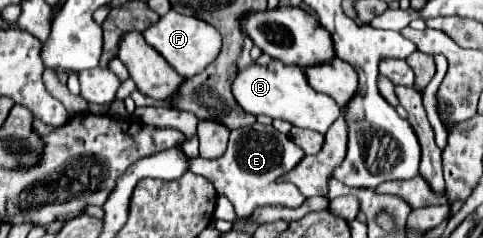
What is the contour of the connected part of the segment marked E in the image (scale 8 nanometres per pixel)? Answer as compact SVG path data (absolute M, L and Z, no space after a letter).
M249 125L249 127L239 127L231 131L227 151L217 157L217 159L203 159L203 157L193 157L189 159L189 169L197 175L207 177L219 195L225 195L233 207L237 219L253 215L255 209L259 207L269 207L269 205L283 205L283 207L299 207L305 197L297 191L295 185L287 183L275 183L275 179L287 171L291 171L301 157L305 157L303 149L297 147L287 135L279 133L273 125Z

